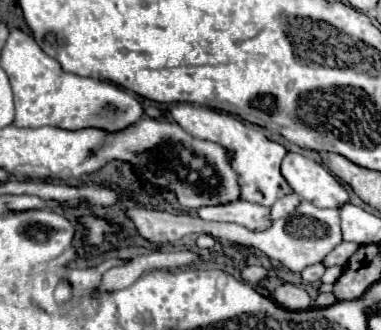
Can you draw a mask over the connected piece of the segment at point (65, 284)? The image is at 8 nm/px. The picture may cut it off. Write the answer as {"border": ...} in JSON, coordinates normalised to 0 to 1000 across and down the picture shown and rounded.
{"border":[[[155,852],[150,870],[144,870],[144,912],[150,918],[171,918],[192,900],[192,876],[186,876],[186,858],[181,852]]]}

